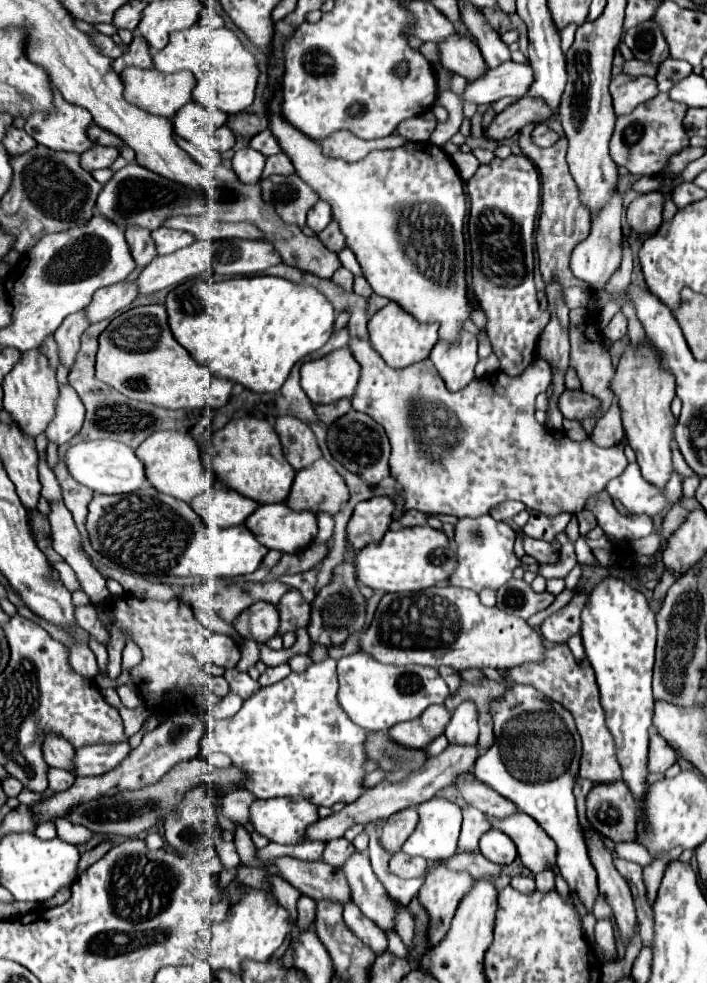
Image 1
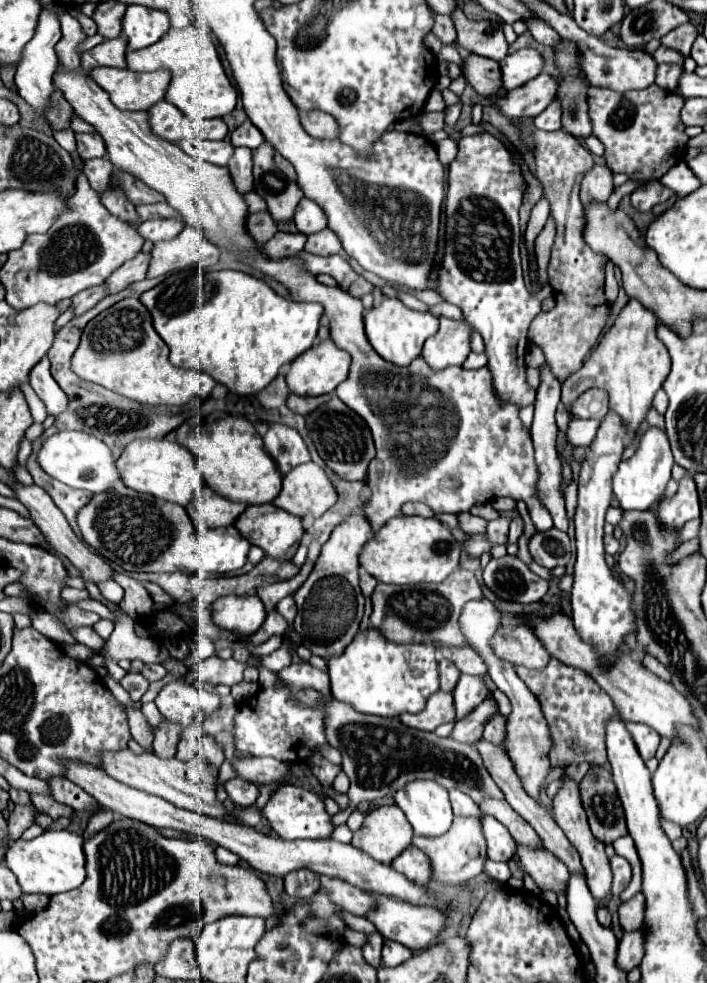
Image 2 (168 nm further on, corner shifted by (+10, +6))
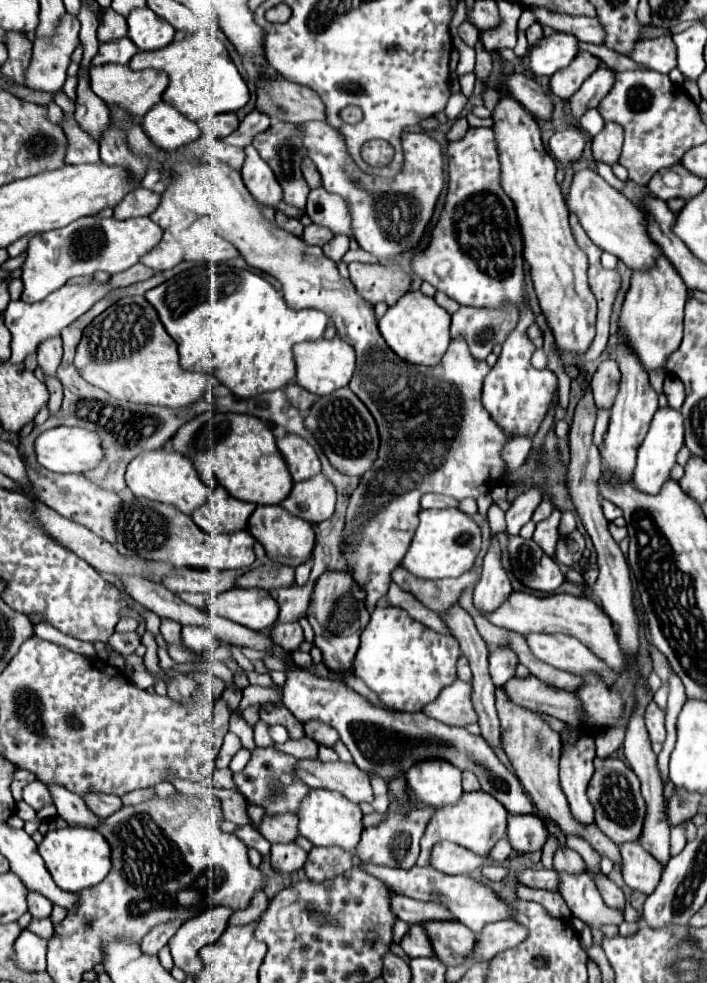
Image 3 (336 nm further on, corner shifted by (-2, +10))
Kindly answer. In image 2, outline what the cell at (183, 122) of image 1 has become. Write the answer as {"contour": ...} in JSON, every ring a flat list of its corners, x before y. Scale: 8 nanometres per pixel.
{"contour":[[160,101,154,107,150,107,148,115,150,115,152,131,158,137,176,143,176,125,180,125,180,119,182,119,180,109,176,109,176,105,168,101]]}

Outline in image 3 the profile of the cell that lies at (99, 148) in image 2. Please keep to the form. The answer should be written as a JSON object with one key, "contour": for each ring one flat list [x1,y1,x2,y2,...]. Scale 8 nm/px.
{"contour":[[88,69,78,71,78,89,76,89,76,121,80,127,90,133,94,139,100,141,102,131,110,123,110,109,108,105,96,97,96,93,90,89,88,81]]}

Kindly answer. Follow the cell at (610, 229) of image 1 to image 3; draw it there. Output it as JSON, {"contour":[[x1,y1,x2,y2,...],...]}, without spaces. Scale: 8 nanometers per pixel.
{"contour":[[606,121,604,129,592,139,594,159,606,161,608,165,616,163,620,157,620,149,622,149,622,137,624,137,622,127,614,121]]}

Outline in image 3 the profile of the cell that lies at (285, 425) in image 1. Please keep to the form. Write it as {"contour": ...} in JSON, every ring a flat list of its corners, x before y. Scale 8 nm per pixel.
{"contour":[[286,435,286,437,278,439,278,449,280,449,280,453,290,469,290,475,296,483,320,473,318,455,312,449,312,445,308,441,304,441,302,437]]}

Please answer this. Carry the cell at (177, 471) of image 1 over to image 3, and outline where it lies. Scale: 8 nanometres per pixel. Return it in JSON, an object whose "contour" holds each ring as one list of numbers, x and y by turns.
{"contour":[[168,447,140,453,134,461,130,461,126,469,126,485,136,497,146,497,150,501,160,501,166,505,176,507,180,513,192,515,194,509,206,503,206,497,210,495,210,489,196,473,194,465,188,457,182,457,180,453,174,453]]}

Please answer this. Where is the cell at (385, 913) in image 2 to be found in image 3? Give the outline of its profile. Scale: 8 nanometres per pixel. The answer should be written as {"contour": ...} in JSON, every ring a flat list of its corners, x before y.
{"contour":[[430,921,424,923,434,953,444,961,444,965,462,965,466,955,474,949,476,937,474,933,462,925,462,923,450,923,450,921]]}

